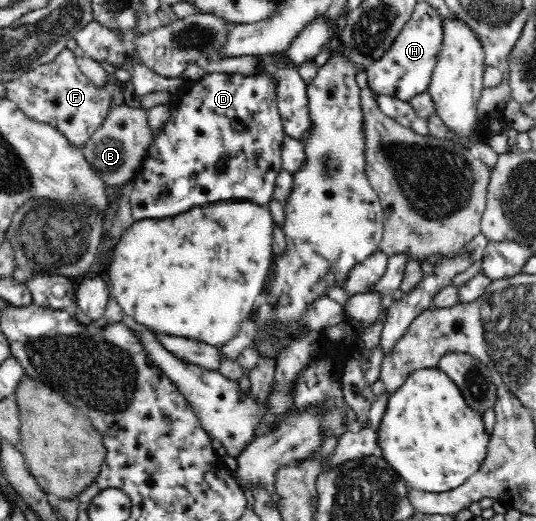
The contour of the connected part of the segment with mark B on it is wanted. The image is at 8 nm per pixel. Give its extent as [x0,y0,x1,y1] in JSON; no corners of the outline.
[81,106,153,186]

